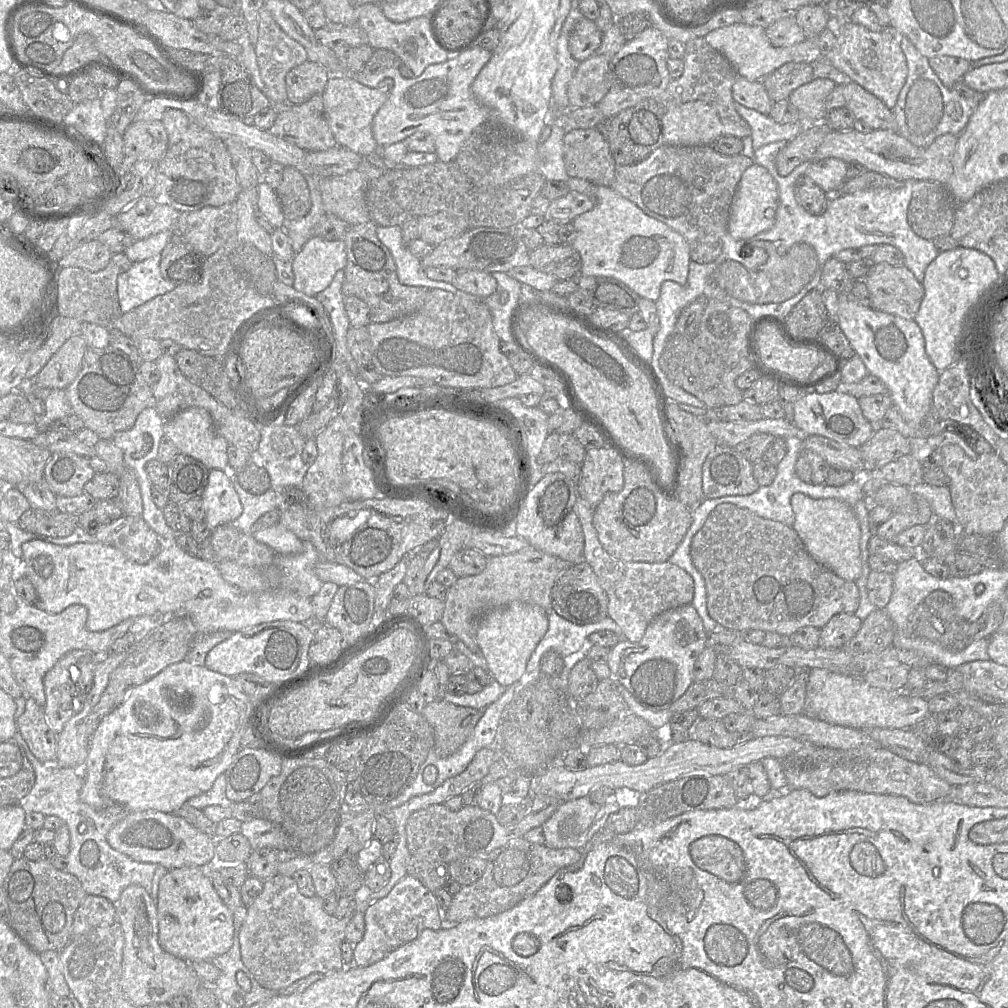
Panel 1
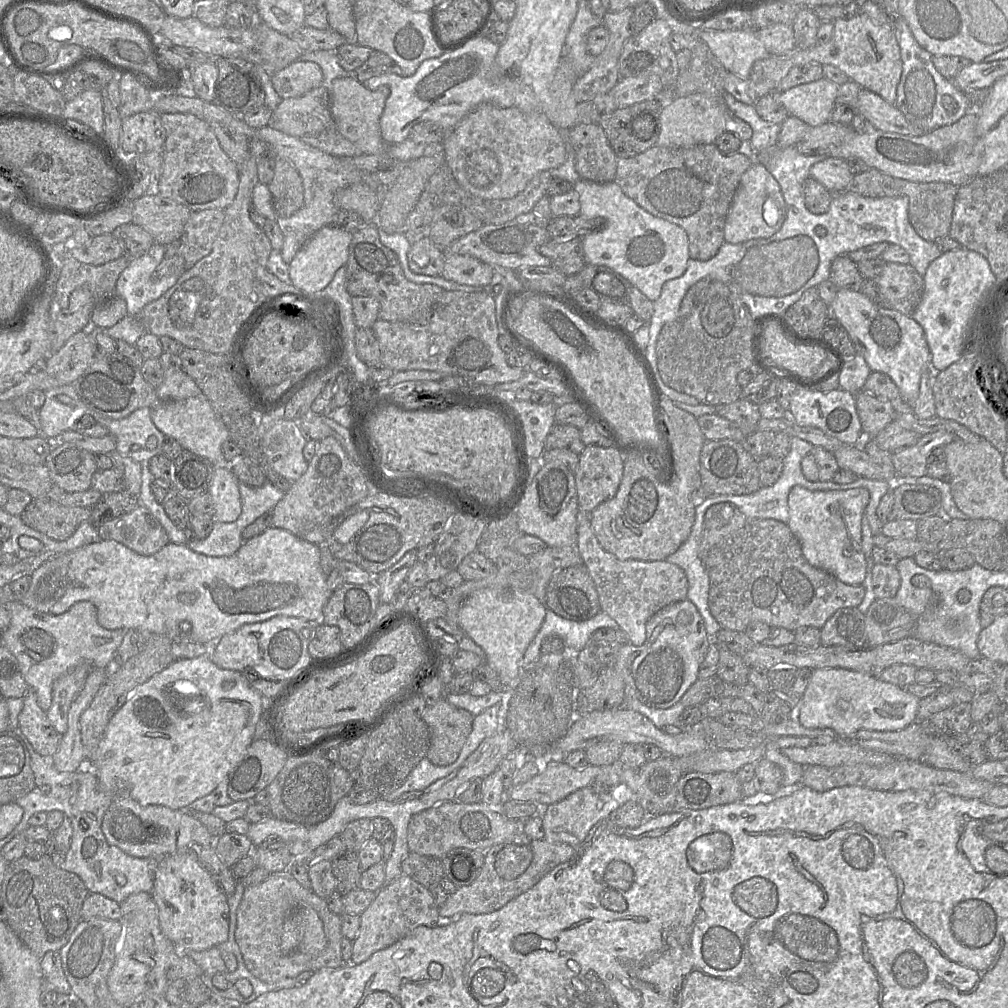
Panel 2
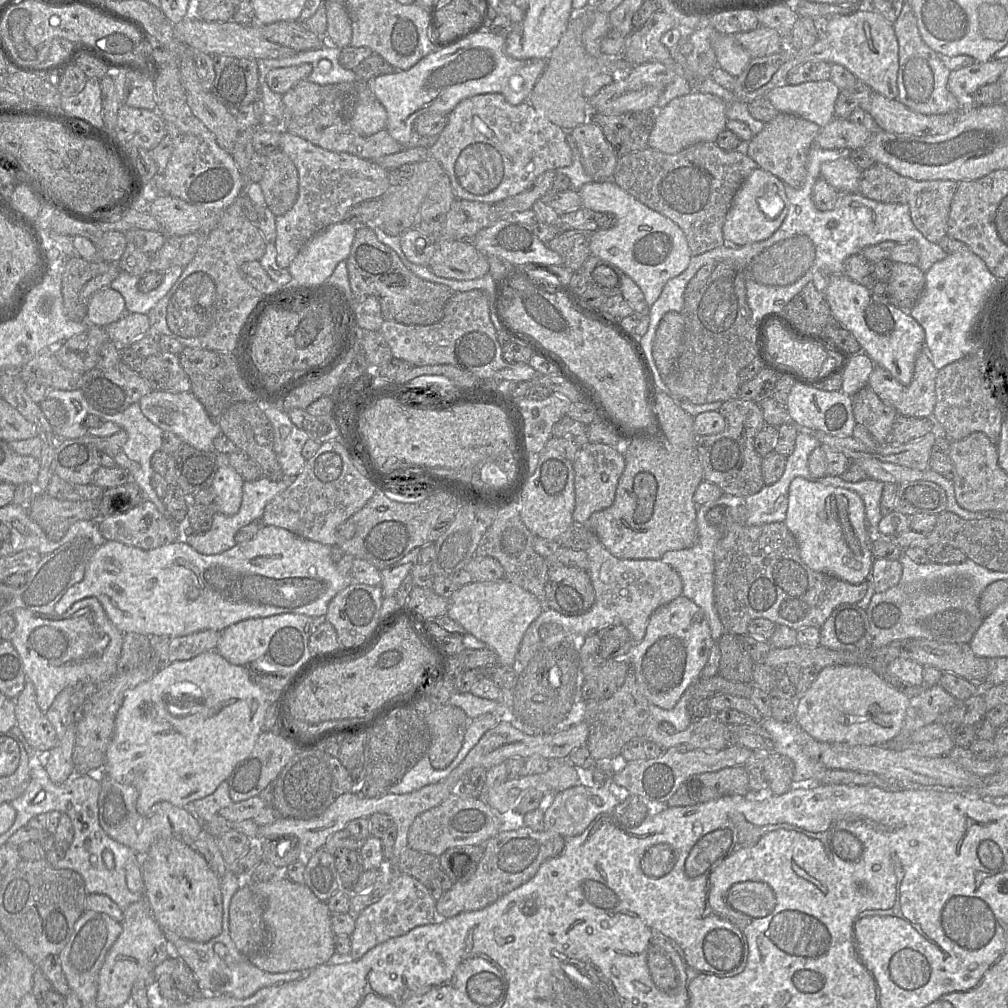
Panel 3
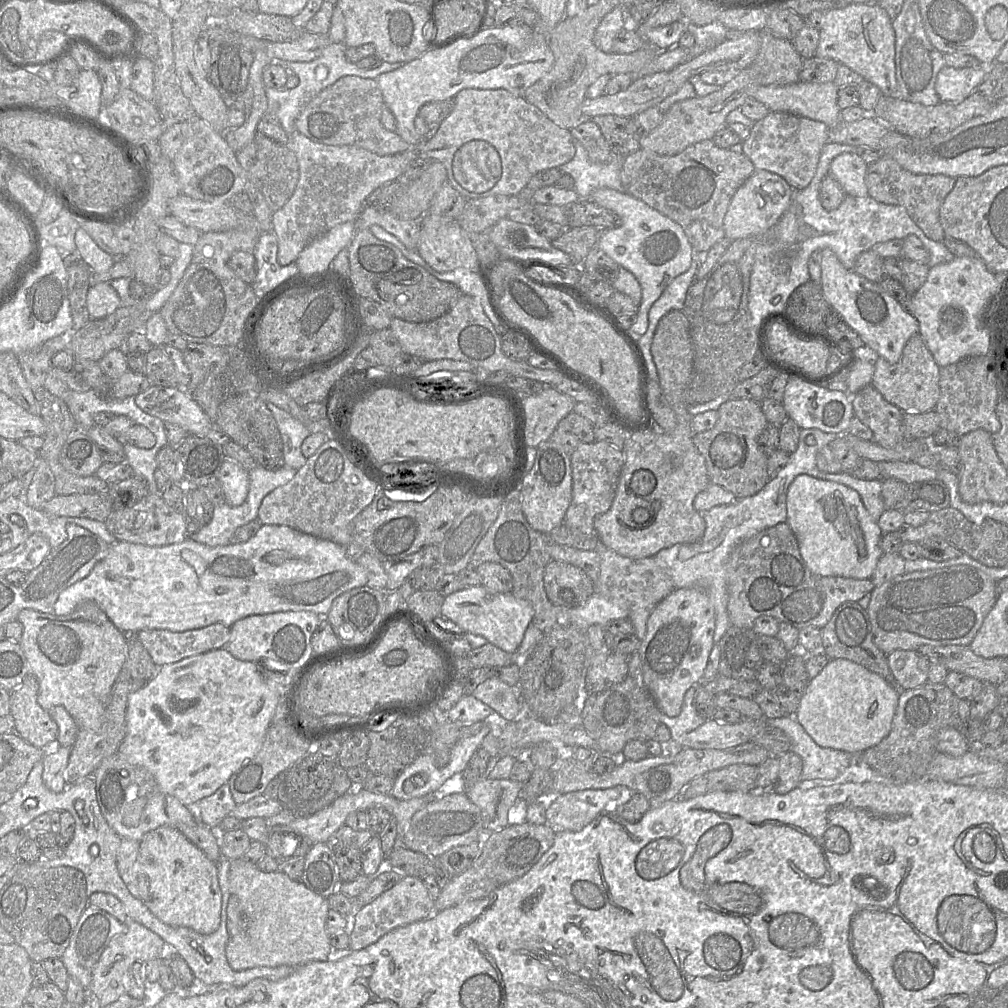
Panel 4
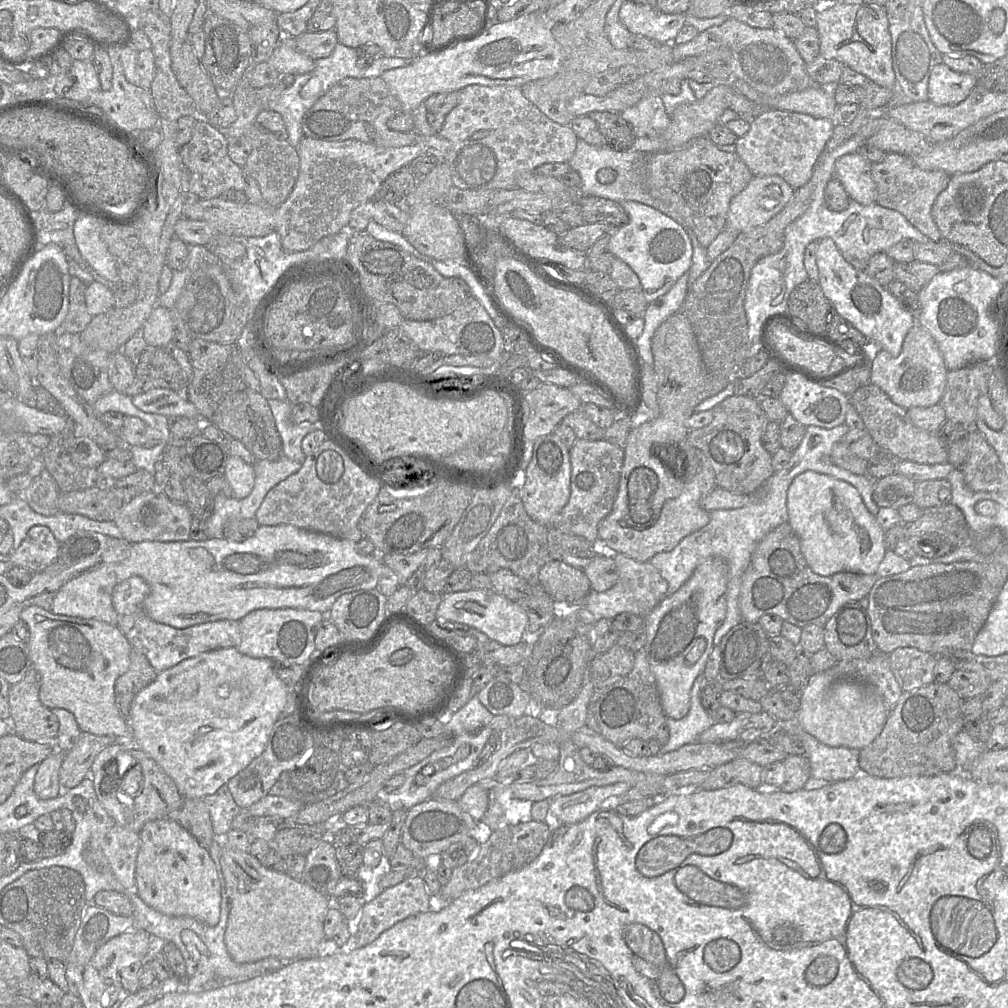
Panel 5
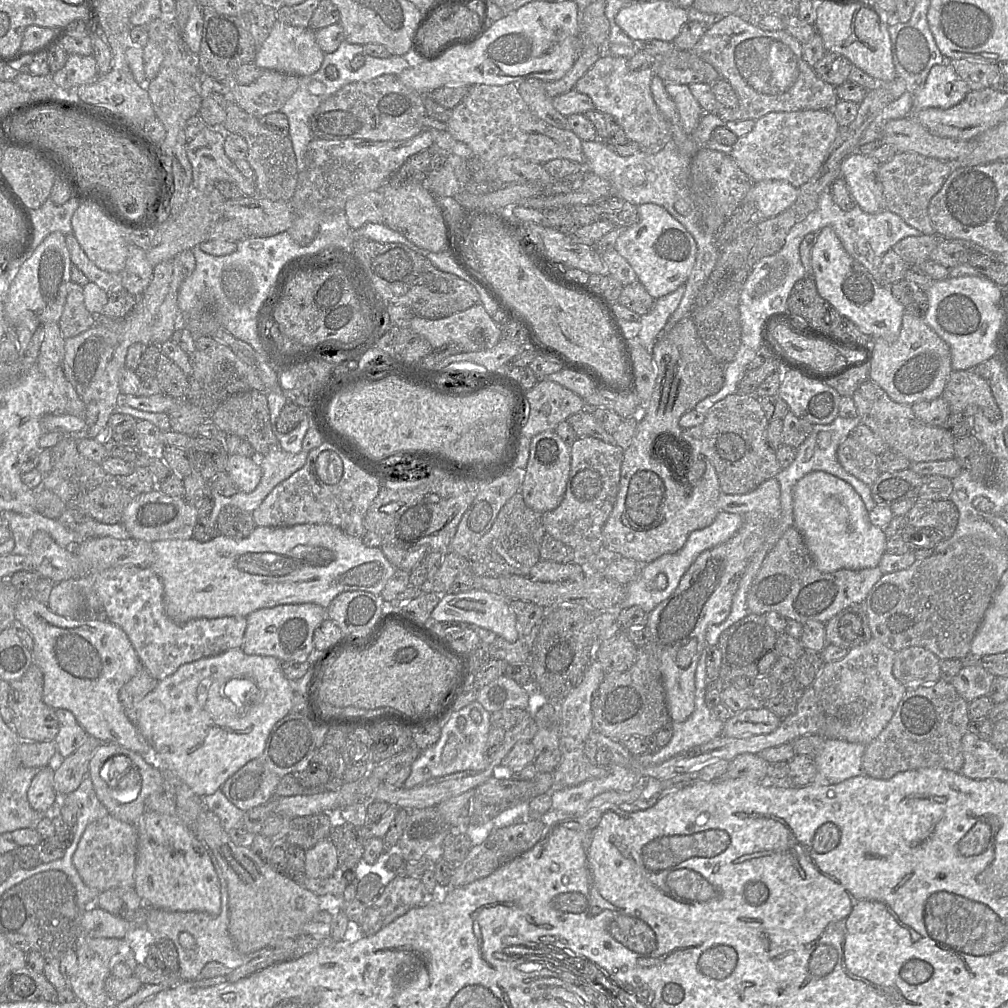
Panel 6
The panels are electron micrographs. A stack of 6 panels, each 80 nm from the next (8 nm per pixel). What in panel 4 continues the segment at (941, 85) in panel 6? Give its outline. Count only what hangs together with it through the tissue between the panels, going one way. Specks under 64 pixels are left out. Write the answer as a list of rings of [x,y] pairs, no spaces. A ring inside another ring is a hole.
[[[944,66],[938,73],[935,90],[943,103],[962,102],[982,83],[987,74],[987,66],[954,68]]]

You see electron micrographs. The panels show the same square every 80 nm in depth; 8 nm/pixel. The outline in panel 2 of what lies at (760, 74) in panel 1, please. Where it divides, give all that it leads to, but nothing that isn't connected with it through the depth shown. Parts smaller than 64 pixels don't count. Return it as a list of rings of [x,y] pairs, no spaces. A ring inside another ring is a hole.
[[[754,28],[703,30],[699,32],[699,39],[707,44],[727,72],[741,79],[748,79],[755,61],[771,56],[758,39]]]

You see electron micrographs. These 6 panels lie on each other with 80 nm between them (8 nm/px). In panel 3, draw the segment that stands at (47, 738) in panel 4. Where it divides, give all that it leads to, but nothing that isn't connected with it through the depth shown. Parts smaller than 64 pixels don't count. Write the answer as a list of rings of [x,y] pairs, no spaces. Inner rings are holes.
[[[26,679],[22,692],[15,698],[17,726],[28,744],[37,752],[49,752],[58,743],[56,730],[36,702],[36,689]]]

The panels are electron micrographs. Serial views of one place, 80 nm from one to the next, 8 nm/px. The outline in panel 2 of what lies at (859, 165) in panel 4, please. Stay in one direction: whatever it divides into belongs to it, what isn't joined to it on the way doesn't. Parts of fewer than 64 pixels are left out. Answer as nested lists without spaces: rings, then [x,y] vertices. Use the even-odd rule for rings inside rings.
[[[827,157],[815,163],[811,166],[809,173],[833,194],[846,191],[855,176],[847,160],[834,157]]]

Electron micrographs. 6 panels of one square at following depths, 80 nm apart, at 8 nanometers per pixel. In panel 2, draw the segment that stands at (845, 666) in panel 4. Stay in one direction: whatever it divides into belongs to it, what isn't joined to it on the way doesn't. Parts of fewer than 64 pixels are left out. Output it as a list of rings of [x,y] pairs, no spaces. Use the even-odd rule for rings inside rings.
[[[822,668],[812,670],[795,715],[805,728],[827,728],[840,738],[850,738],[860,730],[895,732],[908,727],[917,721],[919,701],[904,688],[876,676],[842,668]]]

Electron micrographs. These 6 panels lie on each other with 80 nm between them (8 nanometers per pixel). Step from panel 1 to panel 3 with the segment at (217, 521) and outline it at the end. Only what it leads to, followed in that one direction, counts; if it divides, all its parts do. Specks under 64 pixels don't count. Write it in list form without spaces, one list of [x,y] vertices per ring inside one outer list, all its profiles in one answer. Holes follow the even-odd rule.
[[[230,465],[220,466],[215,474],[212,489],[218,496],[218,511],[225,515],[236,514],[242,504],[244,479]]]

